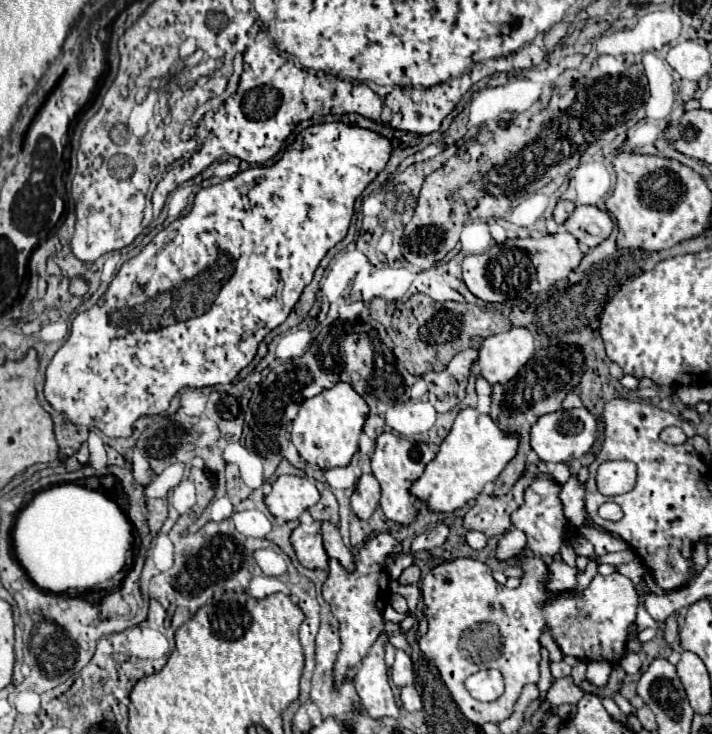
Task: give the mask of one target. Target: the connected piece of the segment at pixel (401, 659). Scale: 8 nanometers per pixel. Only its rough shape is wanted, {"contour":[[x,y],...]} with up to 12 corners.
{"contour":[[396,650],[392,680],[400,688],[414,682],[412,658]]}

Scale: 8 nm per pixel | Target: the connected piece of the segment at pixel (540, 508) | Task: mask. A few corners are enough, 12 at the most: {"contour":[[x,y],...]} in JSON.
{"contour":[[540,476],[512,524],[534,554],[558,552],[568,530],[560,486]]}

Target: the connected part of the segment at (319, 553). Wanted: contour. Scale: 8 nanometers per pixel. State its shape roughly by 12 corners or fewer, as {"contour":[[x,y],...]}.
{"contour":[[320,522],[294,528],[290,542],[304,568],[328,570]]}

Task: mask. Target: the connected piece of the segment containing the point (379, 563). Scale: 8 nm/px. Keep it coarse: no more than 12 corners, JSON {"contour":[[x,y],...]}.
{"contour":[[388,532],[334,558],[322,596],[340,622],[334,682],[342,684],[384,630],[390,574],[402,544]]}

